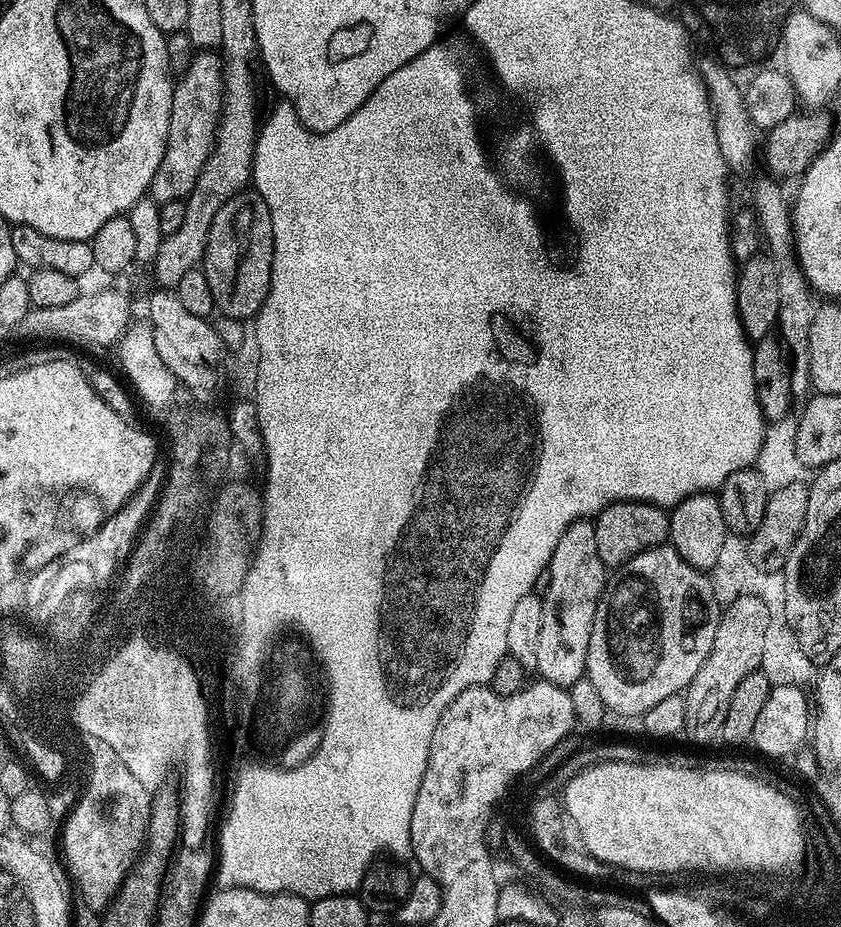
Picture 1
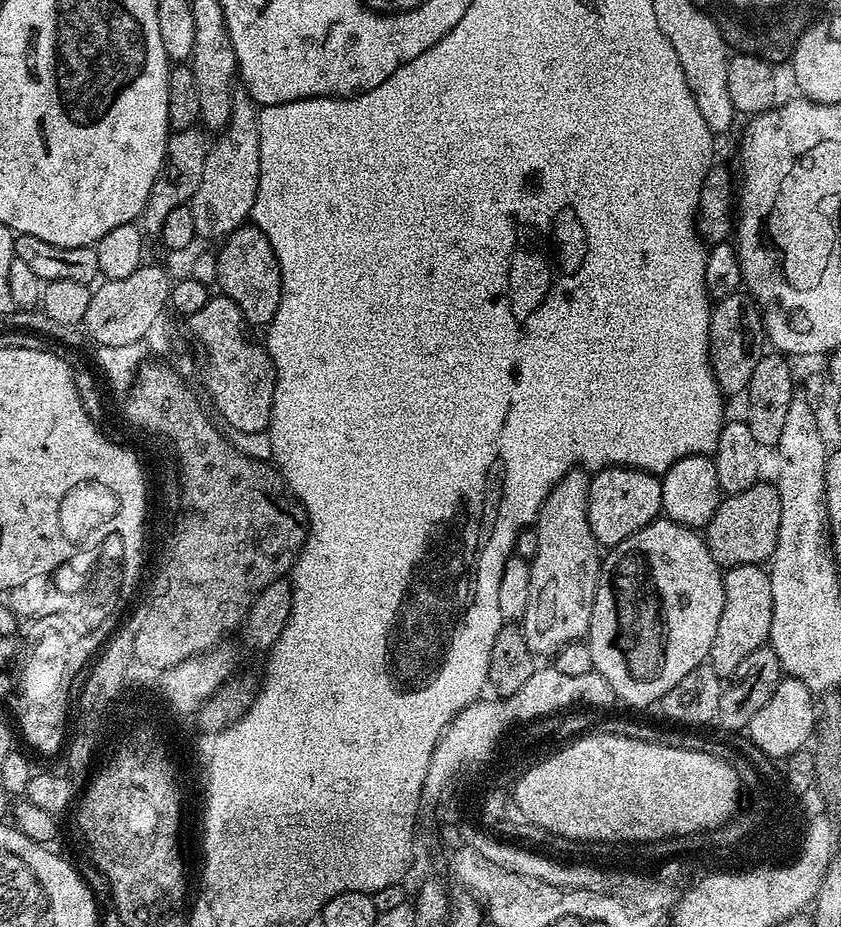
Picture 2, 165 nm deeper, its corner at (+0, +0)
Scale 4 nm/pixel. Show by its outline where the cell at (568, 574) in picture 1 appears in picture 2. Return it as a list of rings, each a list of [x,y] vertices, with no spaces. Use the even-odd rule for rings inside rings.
[[[573,466],[569,472],[564,473],[563,478],[558,481],[556,487],[547,493],[544,498],[544,505],[538,513],[538,523],[535,525],[534,531],[537,536],[537,554],[530,560],[530,591],[532,599],[528,601],[528,608],[524,611],[522,617],[522,631],[526,642],[532,647],[533,653],[549,652],[555,654],[568,644],[575,644],[583,641],[588,635],[588,627],[590,626],[590,618],[594,614],[594,598],[598,594],[598,584],[600,583],[600,569],[602,567],[602,548],[597,544],[594,534],[590,530],[590,522],[588,521],[588,482],[589,473],[584,473],[585,469],[580,466]]]

